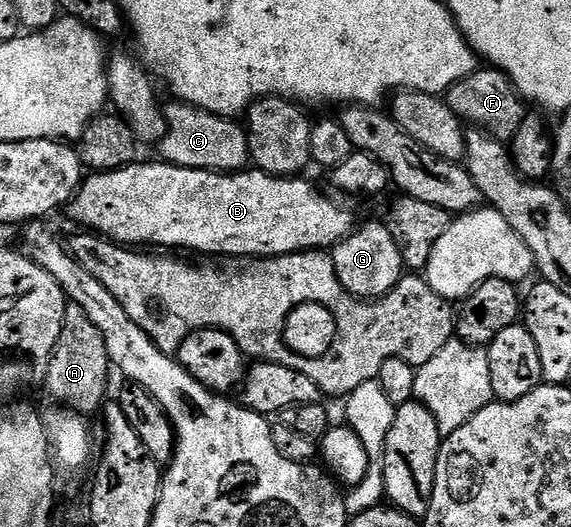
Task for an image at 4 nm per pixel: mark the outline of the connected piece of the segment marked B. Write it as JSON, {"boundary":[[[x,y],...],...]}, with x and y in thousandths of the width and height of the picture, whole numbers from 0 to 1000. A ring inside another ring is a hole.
{"boundary":[[[238,307],[222,313],[219,319],[207,319],[203,326],[168,326],[165,330],[154,332],[147,340],[145,347],[138,351],[137,364],[131,366],[124,376],[124,385],[121,389],[121,400],[124,400],[124,410],[138,425],[147,425],[147,435],[158,436],[161,442],[172,444],[203,463],[214,463],[217,467],[257,467],[250,463],[280,463],[280,472],[285,474],[306,474],[299,471],[336,471],[342,478],[364,478],[370,486],[426,486],[419,490],[466,490],[469,486],[497,486],[508,478],[543,478],[546,474],[573,474],[581,467],[594,461],[595,455],[604,454],[609,444],[618,438],[618,427],[623,423],[622,410],[599,387],[594,380],[585,380],[580,372],[564,372],[541,343],[531,342],[538,338],[511,338],[506,334],[475,334],[469,326],[457,326],[452,323],[420,323],[417,326],[408,326],[403,330],[392,330],[387,326],[363,326],[359,323],[345,323],[343,319],[312,319],[308,311],[296,311],[291,307],[277,307],[278,311],[249,311],[249,307]]]}

